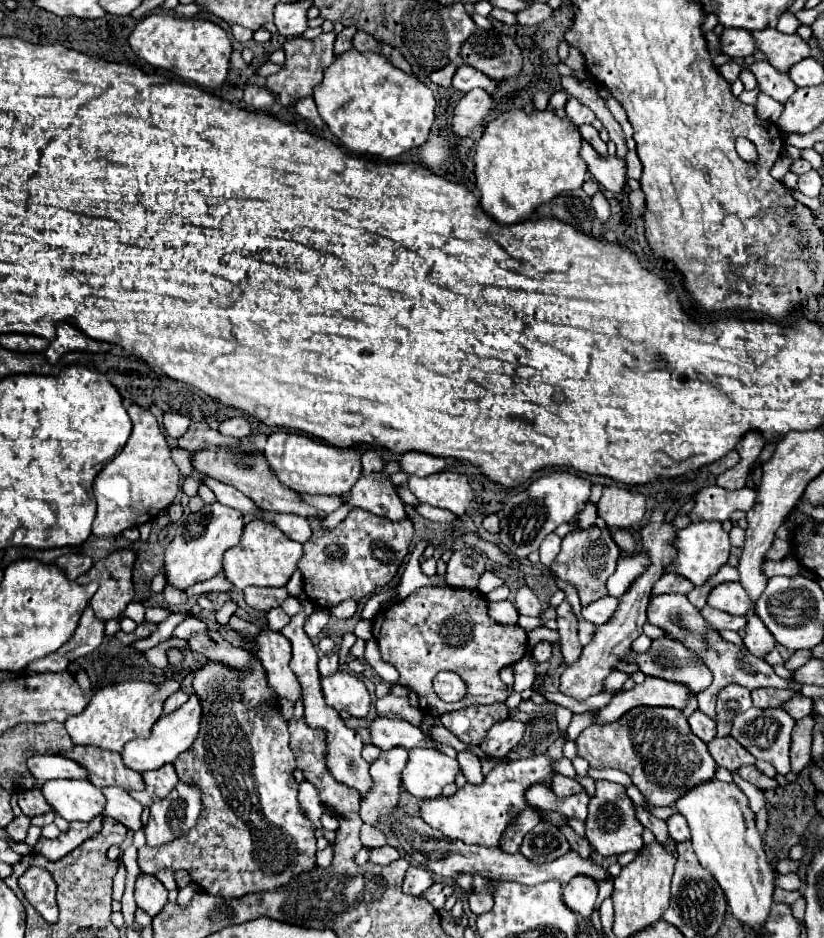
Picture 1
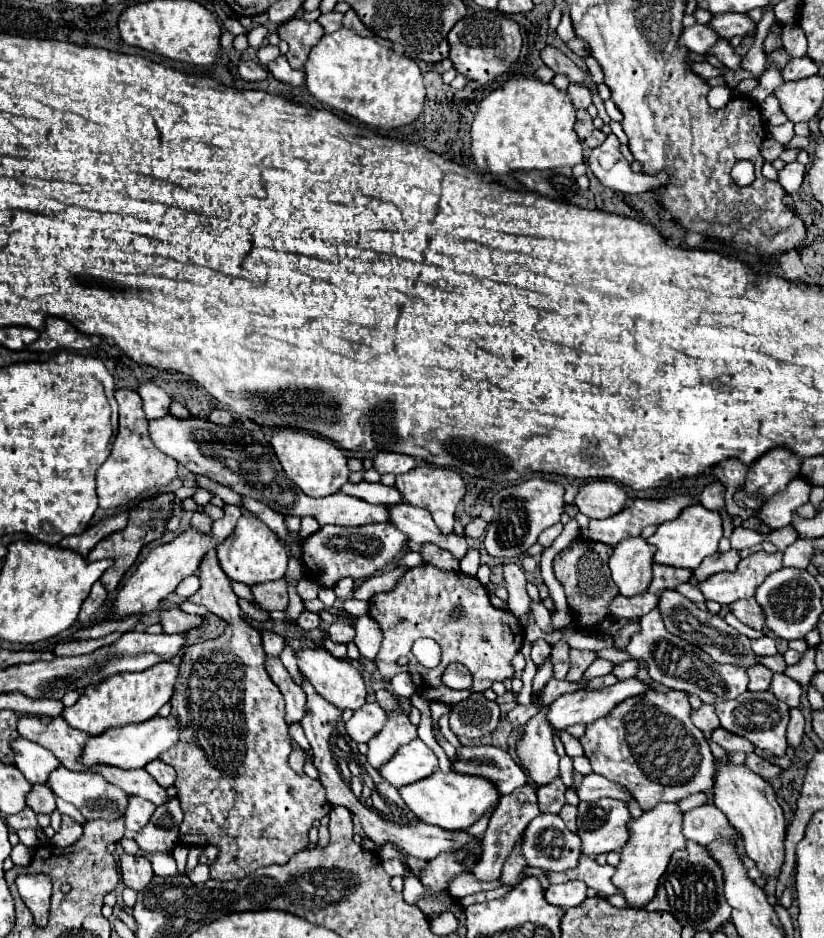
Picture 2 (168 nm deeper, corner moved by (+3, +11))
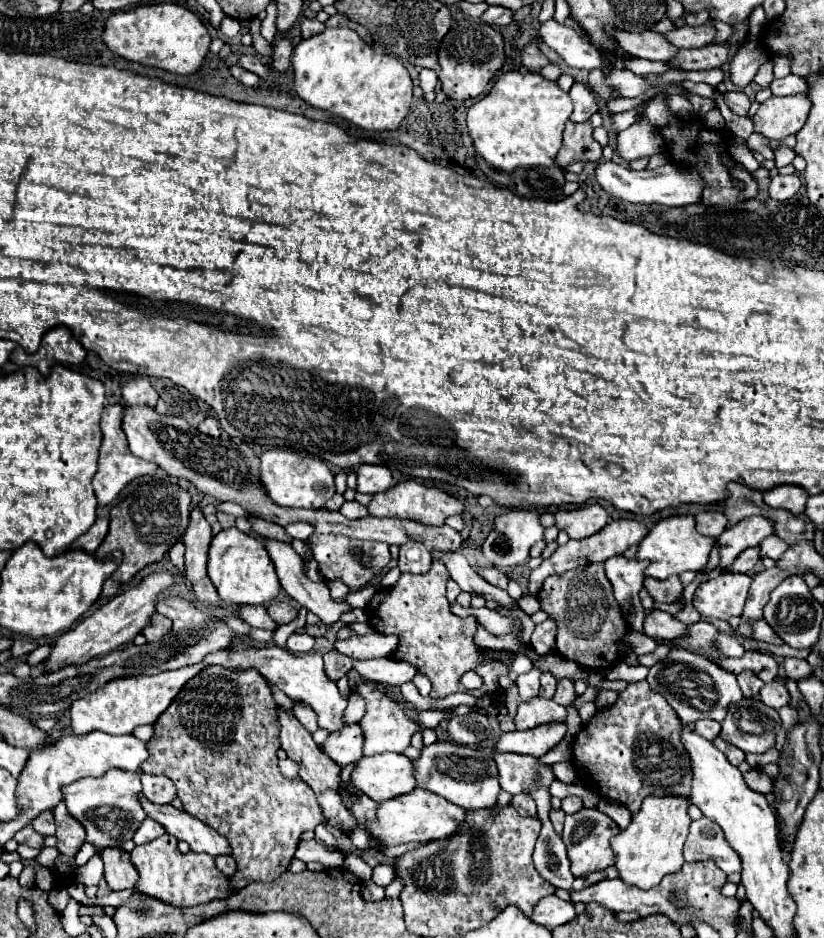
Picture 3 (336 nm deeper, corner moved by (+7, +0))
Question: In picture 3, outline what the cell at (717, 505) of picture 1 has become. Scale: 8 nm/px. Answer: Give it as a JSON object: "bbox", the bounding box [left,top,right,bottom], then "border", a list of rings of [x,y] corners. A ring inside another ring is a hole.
{"bbox":[528,519,648,595],"border":[[[614,519],[610,521],[602,531],[586,537],[586,539],[572,539],[566,545],[560,545],[548,559],[544,559],[540,563],[540,567],[536,567],[530,577],[528,577],[528,589],[532,595],[536,595],[542,589],[542,583],[548,575],[560,575],[564,571],[570,571],[578,565],[586,565],[586,563],[594,563],[594,561],[606,561],[612,555],[622,555],[630,545],[638,545],[646,535],[648,535],[648,527],[642,521],[636,519]]]}

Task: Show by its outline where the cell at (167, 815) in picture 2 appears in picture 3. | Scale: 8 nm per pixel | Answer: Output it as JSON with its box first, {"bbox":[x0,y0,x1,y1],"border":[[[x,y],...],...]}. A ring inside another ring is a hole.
{"bbox":[130,833,232,905],"border":[[[168,833],[164,837],[158,837],[156,841],[150,841],[148,845],[134,847],[130,857],[140,873],[136,891],[162,899],[170,905],[198,905],[198,903],[208,903],[212,899],[228,897],[228,893],[232,893],[228,877],[216,869],[214,857],[206,853],[182,855],[178,851],[178,839]]]}

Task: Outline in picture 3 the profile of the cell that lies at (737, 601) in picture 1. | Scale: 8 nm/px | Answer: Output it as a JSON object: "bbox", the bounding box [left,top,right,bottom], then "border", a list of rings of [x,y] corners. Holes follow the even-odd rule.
{"bbox":[692,571,752,621],"border":[[[722,571],[698,585],[692,603],[702,617],[728,621],[732,615],[742,615],[751,583],[752,577],[746,573]]]}

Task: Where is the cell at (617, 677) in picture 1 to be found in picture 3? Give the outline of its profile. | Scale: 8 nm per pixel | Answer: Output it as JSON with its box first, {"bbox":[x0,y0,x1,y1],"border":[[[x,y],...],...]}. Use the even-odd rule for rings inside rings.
{"bbox":[514,697,567,731],"border":[[[534,697],[526,703],[518,705],[518,713],[514,717],[516,729],[526,731],[542,723],[550,721],[566,721],[567,711],[562,705],[556,705],[554,699],[544,699],[544,697]]]}

